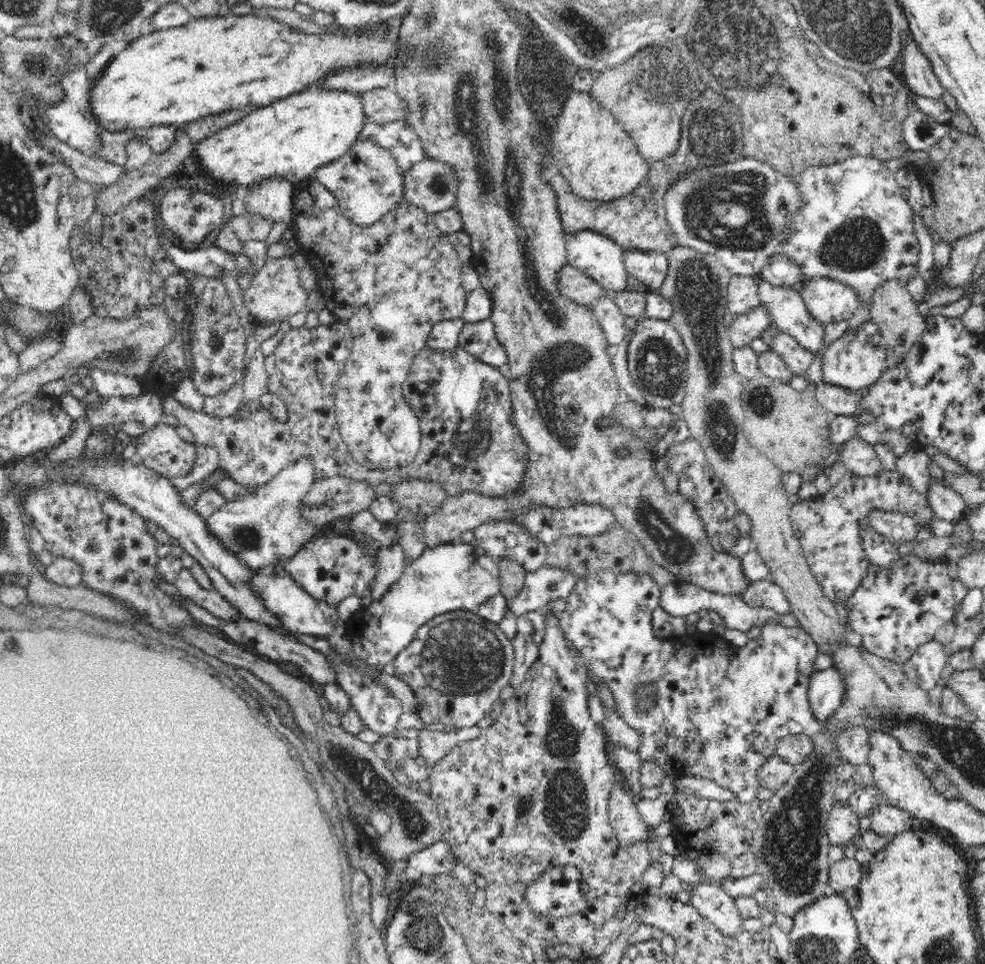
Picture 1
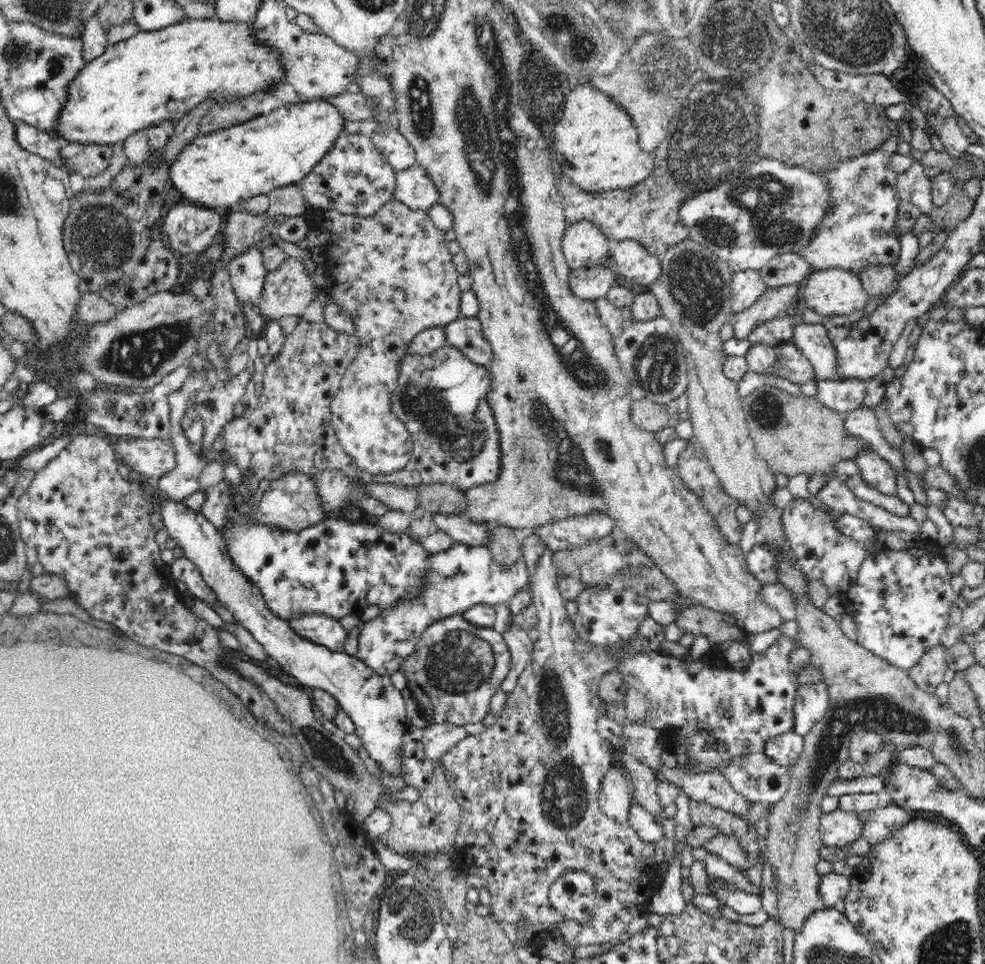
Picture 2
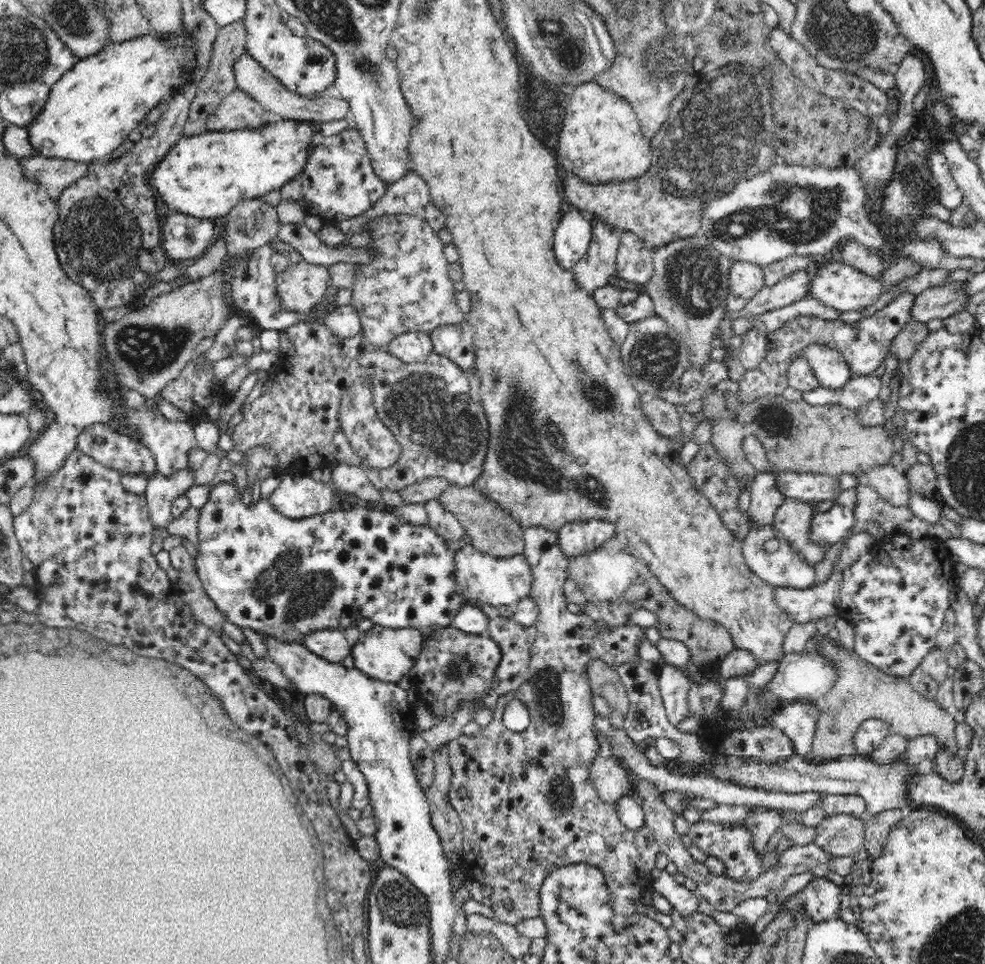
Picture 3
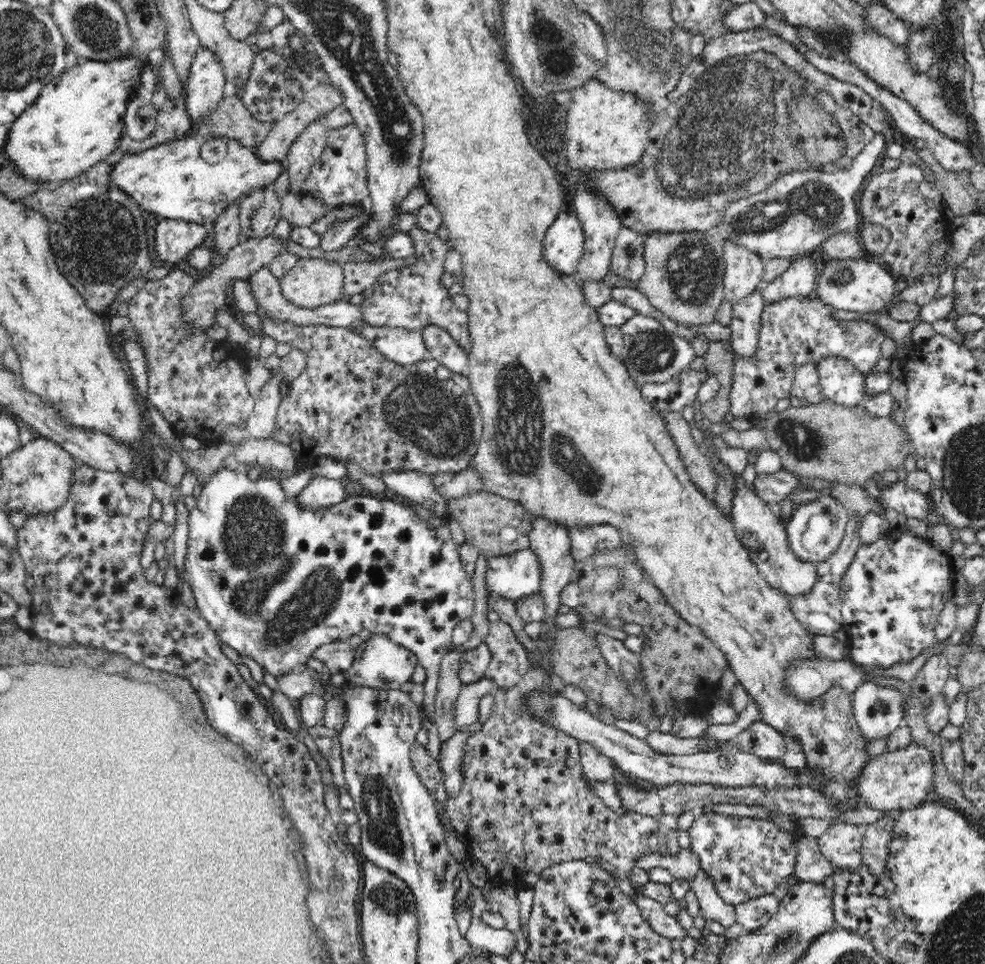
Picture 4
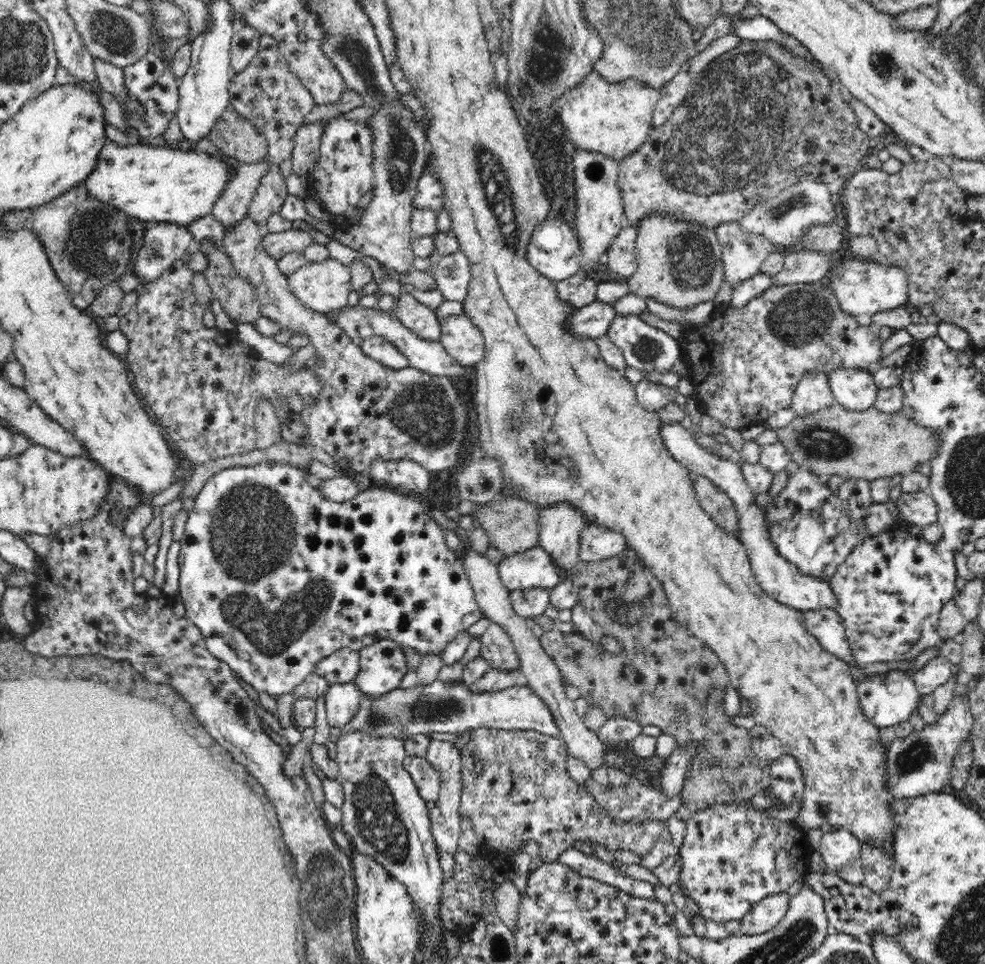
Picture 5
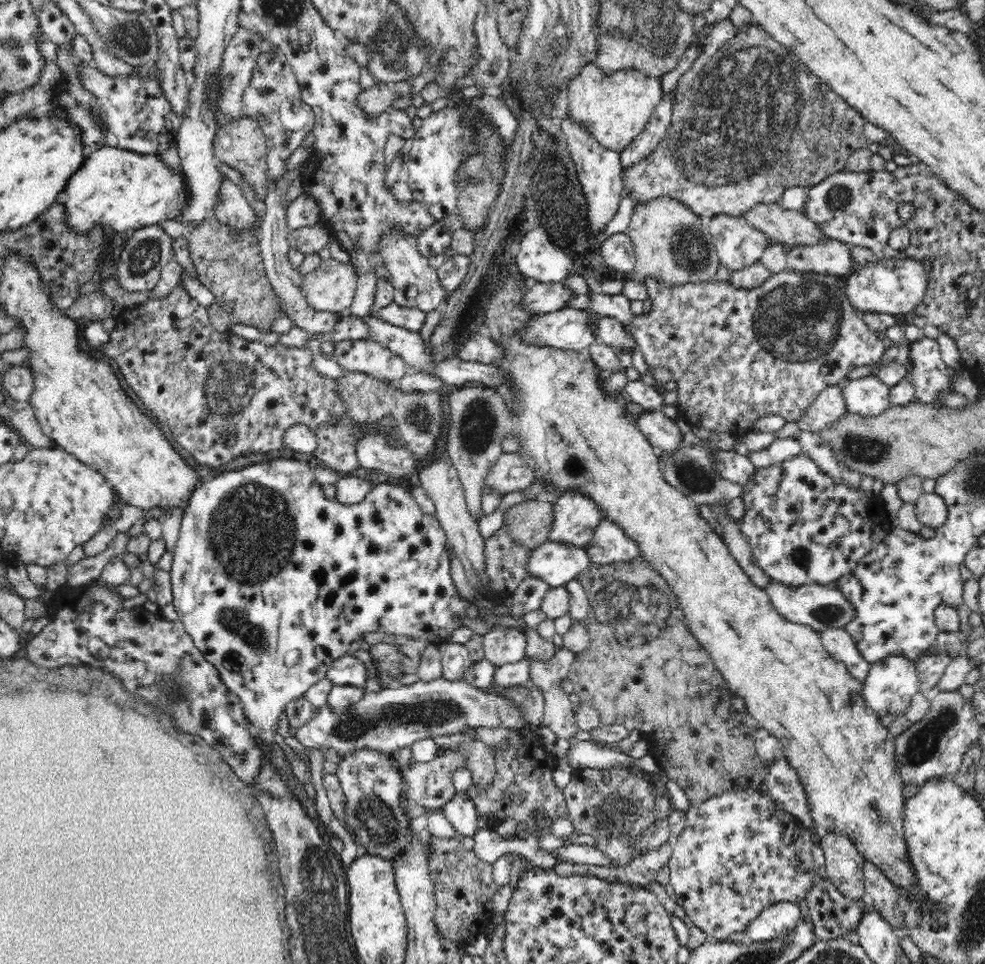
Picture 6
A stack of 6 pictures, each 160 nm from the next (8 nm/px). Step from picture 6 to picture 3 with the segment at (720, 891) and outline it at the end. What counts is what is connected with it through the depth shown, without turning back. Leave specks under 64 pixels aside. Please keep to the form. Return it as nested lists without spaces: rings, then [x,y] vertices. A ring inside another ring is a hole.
[[[694,824],[691,826],[689,836],[691,844],[697,846],[704,854],[717,856],[724,861],[727,868],[727,875],[736,881],[751,882],[757,876],[766,872],[770,866],[775,866],[778,858],[775,853],[766,853],[762,859],[756,856],[751,846],[751,832],[744,827],[726,829],[723,824]]]

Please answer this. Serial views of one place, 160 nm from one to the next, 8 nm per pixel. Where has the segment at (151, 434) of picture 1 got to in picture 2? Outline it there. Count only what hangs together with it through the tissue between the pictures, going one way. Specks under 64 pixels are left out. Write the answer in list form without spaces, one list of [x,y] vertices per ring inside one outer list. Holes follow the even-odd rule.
[[[170,438],[113,439],[120,461],[136,472],[158,480],[177,465],[177,450]]]

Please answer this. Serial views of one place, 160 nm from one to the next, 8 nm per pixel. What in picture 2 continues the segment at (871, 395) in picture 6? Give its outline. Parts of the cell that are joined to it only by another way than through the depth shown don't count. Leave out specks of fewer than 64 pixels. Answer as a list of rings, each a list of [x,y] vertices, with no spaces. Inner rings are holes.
[[[804,320],[796,322],[790,340],[808,360],[811,360],[815,376],[819,380],[833,379],[835,348],[824,325],[810,324]]]

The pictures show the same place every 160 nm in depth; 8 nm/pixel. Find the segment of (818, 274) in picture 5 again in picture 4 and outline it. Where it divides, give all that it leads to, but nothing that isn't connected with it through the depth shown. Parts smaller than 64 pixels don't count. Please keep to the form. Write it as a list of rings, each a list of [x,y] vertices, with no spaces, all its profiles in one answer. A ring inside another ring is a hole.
[[[809,255],[795,258],[792,260],[792,266],[784,274],[778,276],[773,282],[762,284],[758,294],[766,306],[776,305],[790,298],[805,298],[815,290],[816,276],[818,272]]]

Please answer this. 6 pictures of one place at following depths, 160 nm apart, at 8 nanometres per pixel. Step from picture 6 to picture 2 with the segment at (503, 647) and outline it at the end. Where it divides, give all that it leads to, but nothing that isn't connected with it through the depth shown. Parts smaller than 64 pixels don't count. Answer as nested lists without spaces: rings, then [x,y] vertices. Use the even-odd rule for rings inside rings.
[[[514,623],[507,631],[503,632],[503,637],[509,646],[512,662],[507,677],[501,683],[501,689],[510,694],[517,687],[525,666],[530,663],[534,647],[530,636],[528,636],[528,631],[524,631]]]

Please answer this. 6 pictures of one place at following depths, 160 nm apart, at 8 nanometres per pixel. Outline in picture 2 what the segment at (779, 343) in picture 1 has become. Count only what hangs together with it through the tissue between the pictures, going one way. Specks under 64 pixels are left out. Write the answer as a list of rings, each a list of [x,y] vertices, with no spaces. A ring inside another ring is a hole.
[[[788,340],[776,348],[779,369],[777,374],[801,385],[815,376],[813,364]]]

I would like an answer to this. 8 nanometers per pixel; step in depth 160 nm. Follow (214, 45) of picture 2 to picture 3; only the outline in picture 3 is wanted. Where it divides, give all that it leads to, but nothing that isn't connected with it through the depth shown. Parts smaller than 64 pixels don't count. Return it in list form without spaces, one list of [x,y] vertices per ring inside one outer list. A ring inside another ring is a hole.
[[[184,26],[178,28],[173,34],[157,34],[150,32],[148,34],[142,34],[136,36],[136,38],[130,38],[126,41],[119,43],[109,42],[98,51],[96,54],[78,59],[74,68],[67,74],[64,74],[63,78],[56,81],[54,88],[51,90],[51,97],[48,99],[47,107],[44,108],[44,112],[39,116],[38,120],[32,122],[27,127],[29,130],[30,140],[40,150],[40,154],[44,156],[61,156],[62,158],[73,158],[74,160],[99,160],[108,159],[110,153],[122,144],[126,138],[129,138],[129,134],[139,128],[142,121],[145,120],[146,114],[158,106],[168,106],[178,94],[182,93],[184,88],[188,85],[196,85],[200,82],[199,74],[203,72],[202,62],[199,62],[199,38],[195,34],[191,34],[191,30],[186,30]]]

